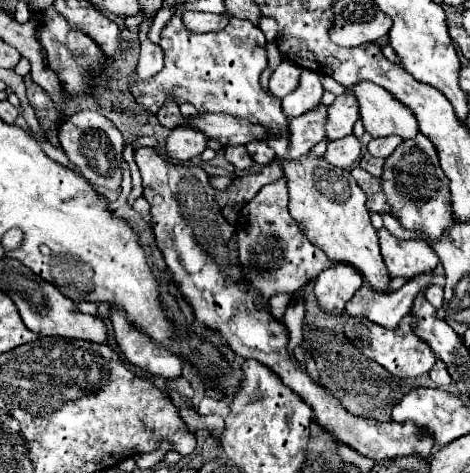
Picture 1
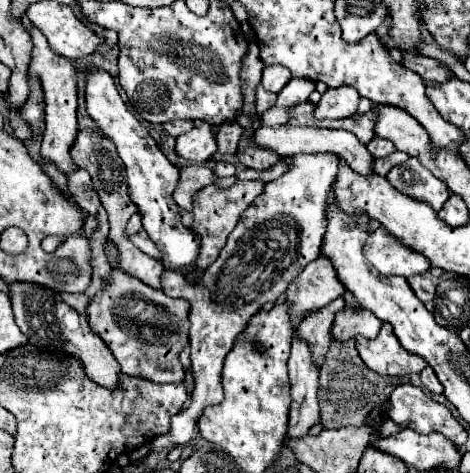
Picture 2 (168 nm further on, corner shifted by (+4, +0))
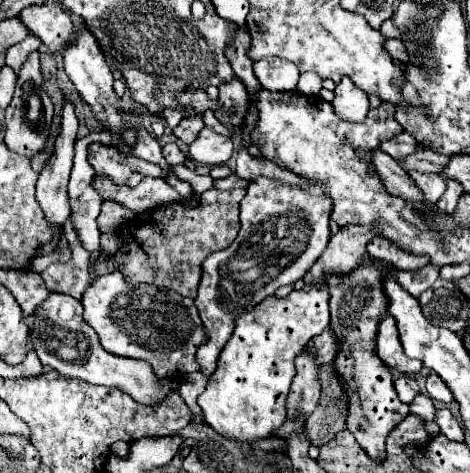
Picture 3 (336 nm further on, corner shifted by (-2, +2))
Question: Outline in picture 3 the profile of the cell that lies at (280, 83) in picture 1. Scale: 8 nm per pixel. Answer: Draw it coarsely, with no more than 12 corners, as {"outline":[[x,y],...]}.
{"outline":[[287,59],[255,63],[269,91],[295,91],[299,69]]}

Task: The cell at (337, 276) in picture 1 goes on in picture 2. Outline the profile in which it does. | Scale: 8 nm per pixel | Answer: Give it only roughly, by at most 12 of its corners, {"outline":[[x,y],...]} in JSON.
{"outline":[[337,297],[307,315],[297,333],[309,341],[319,369],[331,345],[333,317],[345,309]]}

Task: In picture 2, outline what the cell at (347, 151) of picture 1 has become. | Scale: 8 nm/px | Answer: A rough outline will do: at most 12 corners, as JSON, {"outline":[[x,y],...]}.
{"outline":[[291,157],[219,257],[165,295],[191,303],[195,389],[153,451],[223,401],[249,317],[319,255],[339,159]]}

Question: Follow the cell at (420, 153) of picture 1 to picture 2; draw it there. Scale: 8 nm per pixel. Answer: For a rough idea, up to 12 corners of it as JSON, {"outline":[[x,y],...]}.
{"outline":[[415,157],[393,167],[387,179],[397,191],[439,211],[447,185]]}

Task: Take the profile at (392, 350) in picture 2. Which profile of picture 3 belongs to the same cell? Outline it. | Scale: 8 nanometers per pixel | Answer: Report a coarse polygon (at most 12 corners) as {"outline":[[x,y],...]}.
{"outline":[[385,315],[375,351],[387,367],[415,375],[423,363],[405,355],[395,319]]}

